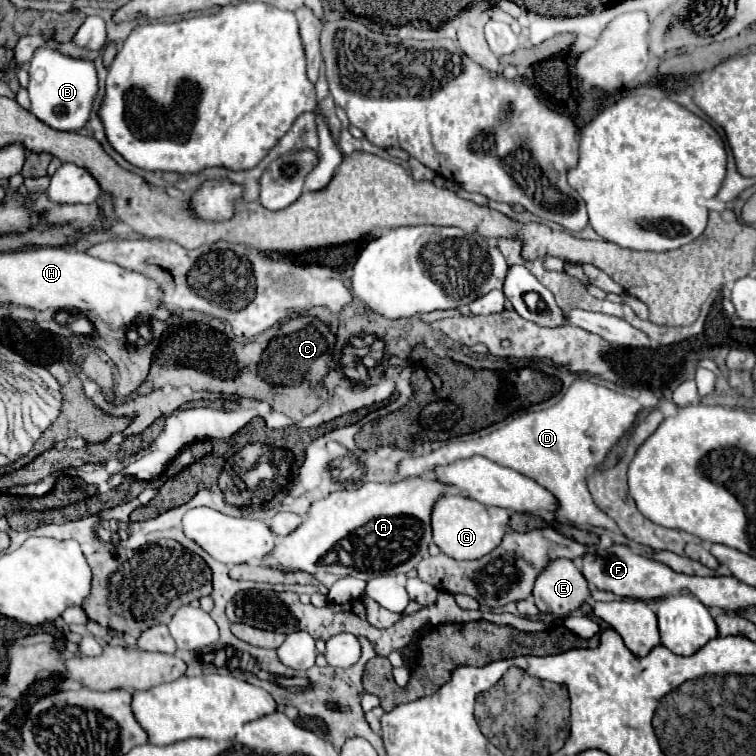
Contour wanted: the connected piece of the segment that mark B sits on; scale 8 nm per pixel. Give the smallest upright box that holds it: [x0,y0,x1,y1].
[29,49,97,131]

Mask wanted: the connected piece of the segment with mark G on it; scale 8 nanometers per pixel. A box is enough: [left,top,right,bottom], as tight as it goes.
[431,493,511,559]

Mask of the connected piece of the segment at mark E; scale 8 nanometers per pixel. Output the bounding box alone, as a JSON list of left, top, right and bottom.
[533,559,591,617]

